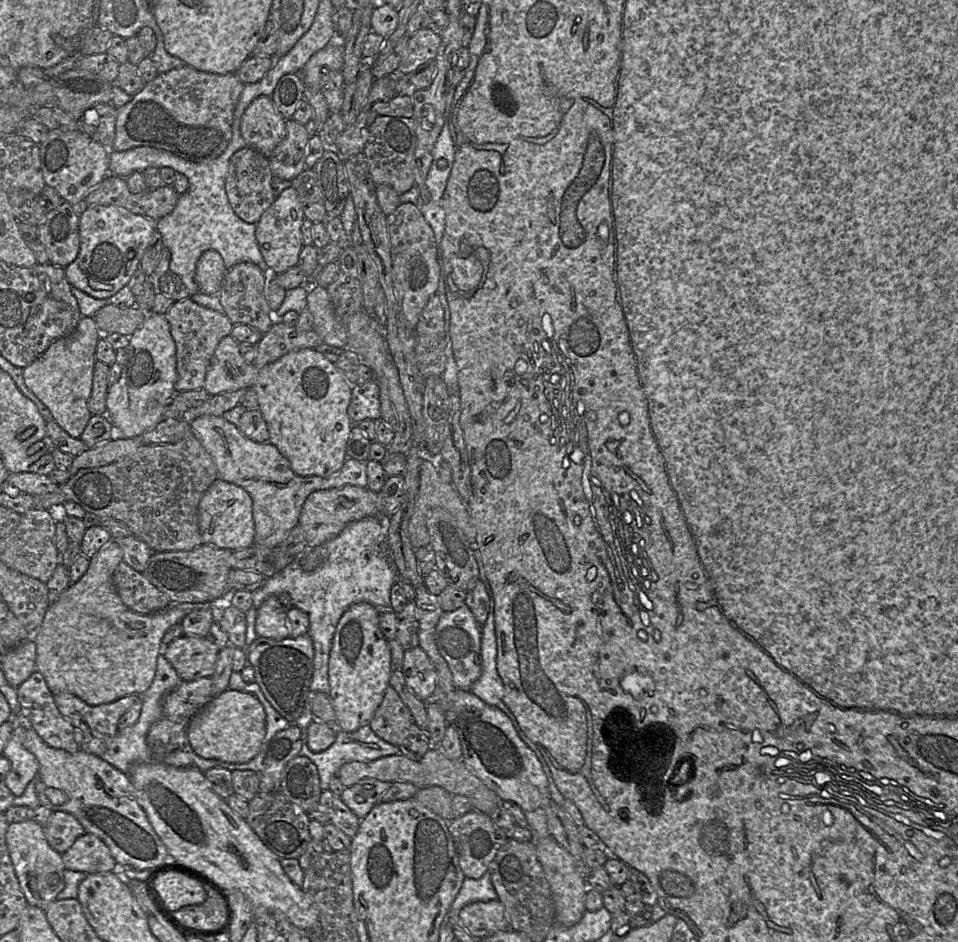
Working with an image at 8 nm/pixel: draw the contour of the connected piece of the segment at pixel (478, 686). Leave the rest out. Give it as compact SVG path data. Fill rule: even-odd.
M490 597L490 609L488 618L482 627L481 659L481 675L473 683L470 691L486 704L502 710L511 719L513 725L519 725L515 716L506 706L503 700L504 685L497 671L495 612L492 597Z

